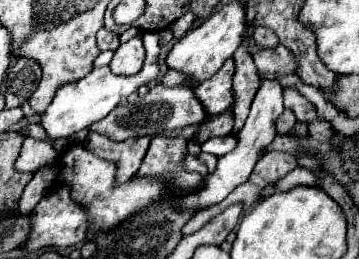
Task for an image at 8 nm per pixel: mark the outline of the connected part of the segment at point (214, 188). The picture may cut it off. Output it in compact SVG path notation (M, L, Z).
M262 80L262 86L252 102L252 108L250 108L250 116L244 124L244 128L238 132L238 144L232 152L224 154L218 158L218 164L216 164L216 170L212 174L208 174L208 178L200 184L198 190L190 192L190 194L182 194L178 196L178 200L174 200L174 204L182 210L182 212L190 212L190 210L204 210L208 206L214 206L214 204L220 204L238 184L244 184L248 180L248 176L252 174L256 162L260 160L262 152L266 150L266 146L274 140L276 136L276 128L274 128L274 122L276 118L284 112L284 104L282 104L282 86L278 82L270 82L270 80Z

